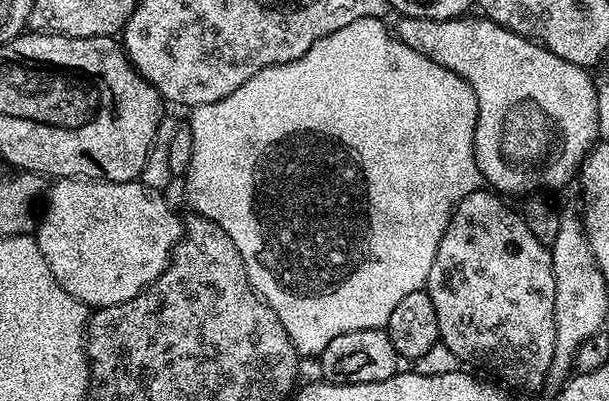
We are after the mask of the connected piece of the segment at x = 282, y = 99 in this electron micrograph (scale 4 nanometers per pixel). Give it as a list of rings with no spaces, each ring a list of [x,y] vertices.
[[[366,16],[357,22],[349,22],[349,26],[341,26],[341,30],[321,38],[299,60],[294,60],[288,64],[269,66],[265,70],[253,74],[253,78],[249,78],[249,82],[245,82],[240,88],[233,90],[233,94],[229,94],[212,104],[202,104],[192,108],[189,112],[189,116],[191,116],[189,127],[193,134],[193,158],[189,162],[185,183],[187,183],[187,200],[191,203],[190,211],[217,222],[217,226],[221,226],[221,230],[225,230],[225,234],[229,234],[229,238],[233,238],[233,246],[237,246],[237,250],[245,262],[247,277],[253,286],[253,290],[270,306],[273,314],[277,314],[281,326],[285,328],[285,334],[289,334],[289,338],[293,342],[295,351],[304,357],[318,357],[319,353],[325,350],[325,346],[329,346],[329,342],[333,342],[333,338],[337,338],[341,334],[349,334],[357,330],[373,330],[374,328],[386,329],[389,322],[389,314],[393,314],[393,310],[401,302],[401,298],[426,289],[429,270],[433,267],[433,258],[437,258],[437,246],[449,226],[455,207],[465,198],[469,198],[469,194],[480,191],[485,184],[475,157],[475,127],[477,126],[477,110],[479,107],[477,106],[477,98],[473,94],[473,90],[460,76],[445,70],[445,66],[437,66],[437,62],[417,54],[417,50],[402,44],[393,35],[392,29],[390,27],[386,28],[383,23],[384,21],[377,16]]]

